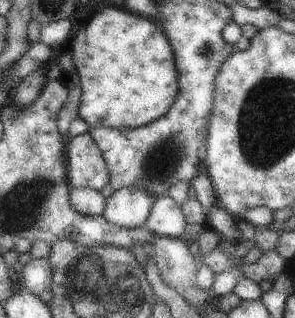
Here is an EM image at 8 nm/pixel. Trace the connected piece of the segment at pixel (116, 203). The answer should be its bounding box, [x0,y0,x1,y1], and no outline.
[101,188,156,230]

